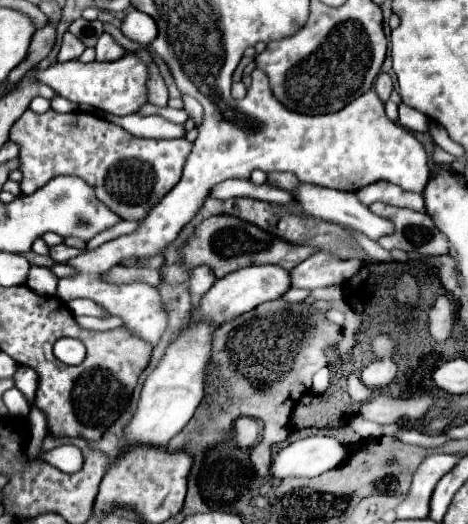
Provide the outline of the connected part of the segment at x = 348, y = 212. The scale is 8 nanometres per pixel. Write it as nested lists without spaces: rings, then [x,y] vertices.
[[[300,182],[296,188],[294,188],[294,200],[296,200],[296,206],[306,212],[308,216],[314,216],[314,218],[320,218],[320,220],[328,220],[328,222],[336,222],[336,224],[342,224],[342,226],[348,226],[348,228],[354,228],[362,234],[366,234],[370,240],[378,240],[380,236],[386,236],[392,232],[392,222],[390,220],[382,220],[380,216],[372,214],[368,210],[368,206],[364,206],[354,192],[340,192],[340,190],[332,190],[332,188],[324,188],[324,186],[314,186],[314,184],[304,184]]]

